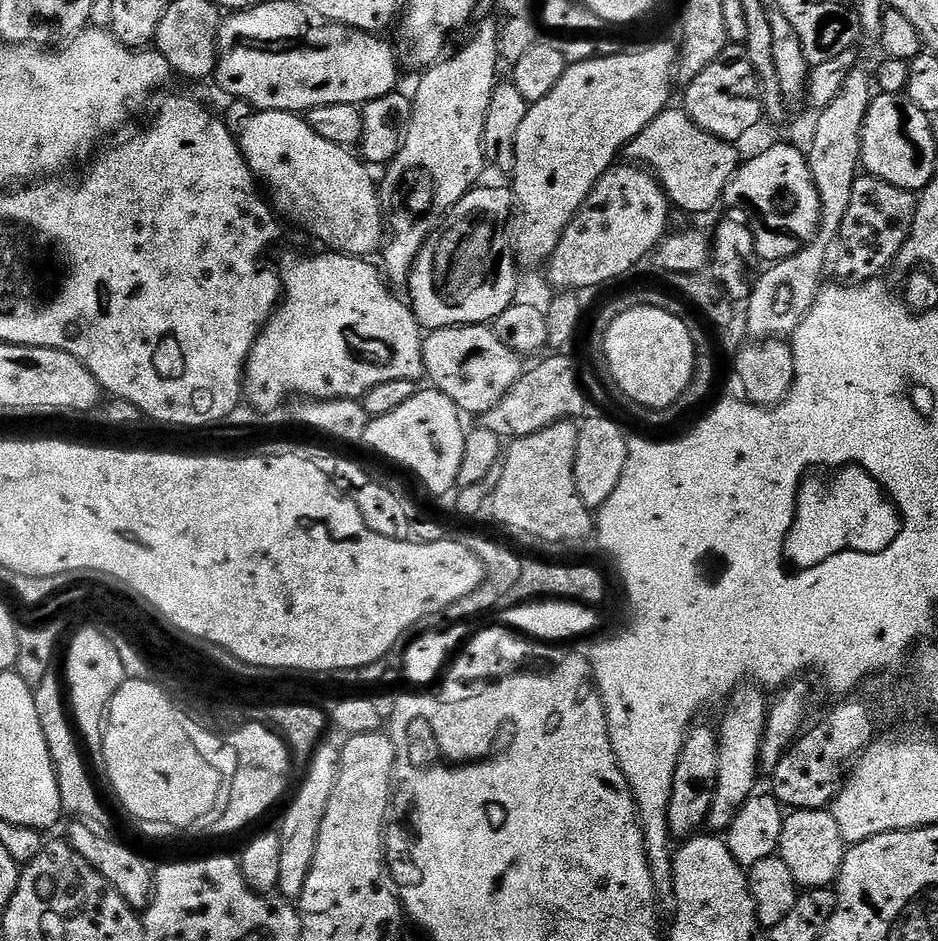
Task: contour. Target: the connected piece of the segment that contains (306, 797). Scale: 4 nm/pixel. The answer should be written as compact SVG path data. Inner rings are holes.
M321 743L312 754L307 765L308 777L304 785L296 792L284 821L278 825L282 842L282 862L278 862L278 882L276 888L285 900L299 901L302 890L306 890L306 878L310 874L310 866L314 862L314 850L318 846L318 834L322 830L322 818L326 814L326 806L330 806L330 794L334 794L334 782L338 782L340 769L340 748L337 745Z

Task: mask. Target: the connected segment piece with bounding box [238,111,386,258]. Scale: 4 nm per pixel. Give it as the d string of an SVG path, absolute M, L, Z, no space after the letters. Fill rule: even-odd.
M261 111L252 115L256 116L250 117L245 122L244 129L238 132L238 143L253 176L262 182L266 192L268 187L267 195L271 203L281 213L284 211L294 223L301 224L310 235L317 236L325 244L325 249L345 256L371 257L371 252L376 247L377 251L385 239L386 225L380 211L378 184L374 176L372 180L371 174L367 172L369 169L365 161L347 148L334 142L326 142L322 134L314 134L303 115L294 112Z

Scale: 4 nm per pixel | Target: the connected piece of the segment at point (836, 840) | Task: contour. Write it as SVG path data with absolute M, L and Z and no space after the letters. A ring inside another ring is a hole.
M802 808L789 811L785 815L778 855L782 862L786 862L790 874L794 874L794 882L801 889L835 885L840 876L845 851L842 830L832 817L831 811L822 808Z

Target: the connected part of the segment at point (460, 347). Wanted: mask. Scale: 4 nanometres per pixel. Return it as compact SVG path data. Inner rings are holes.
M460 324L456 328L433 328L424 338L426 380L460 407L461 413L489 412L514 387L526 371L525 361L496 337L491 327Z

